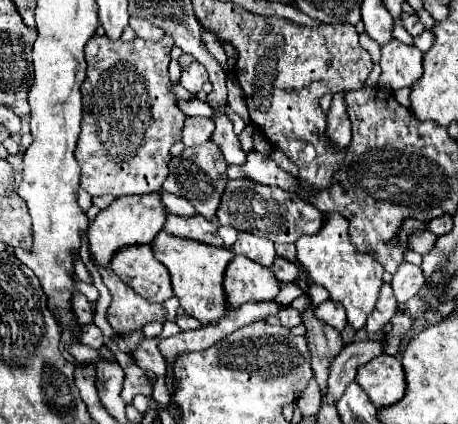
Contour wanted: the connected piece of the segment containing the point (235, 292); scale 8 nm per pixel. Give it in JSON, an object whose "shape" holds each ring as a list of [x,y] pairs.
{"shape":[[[236,255],[224,271],[224,295],[228,295],[228,309],[236,309],[246,301],[272,301],[278,291],[280,283],[272,271],[244,255]]]}

